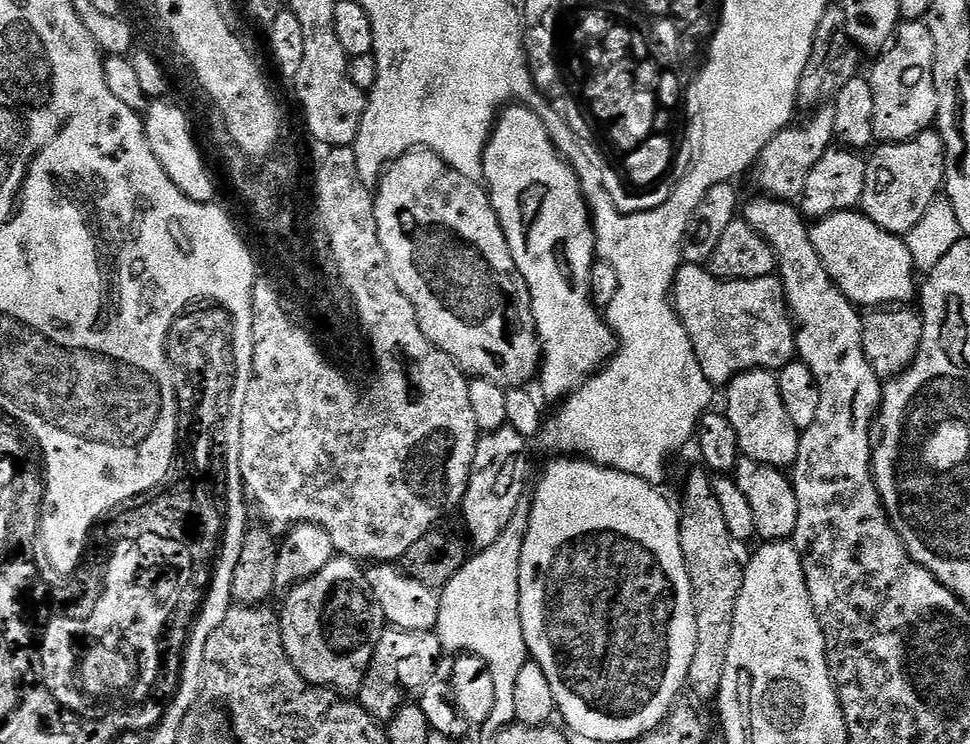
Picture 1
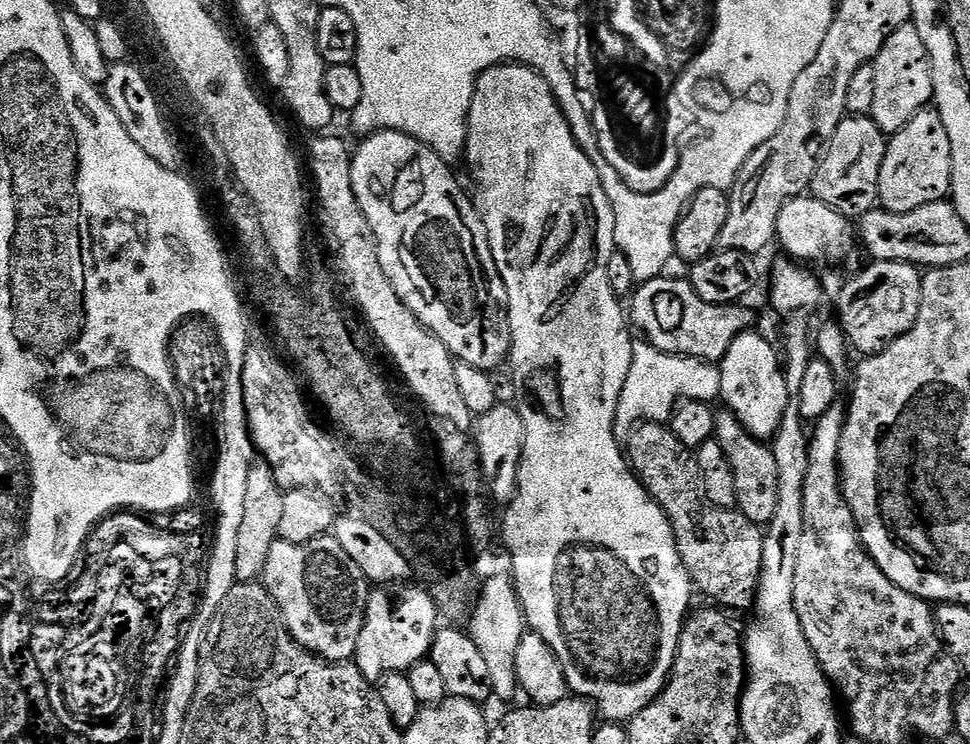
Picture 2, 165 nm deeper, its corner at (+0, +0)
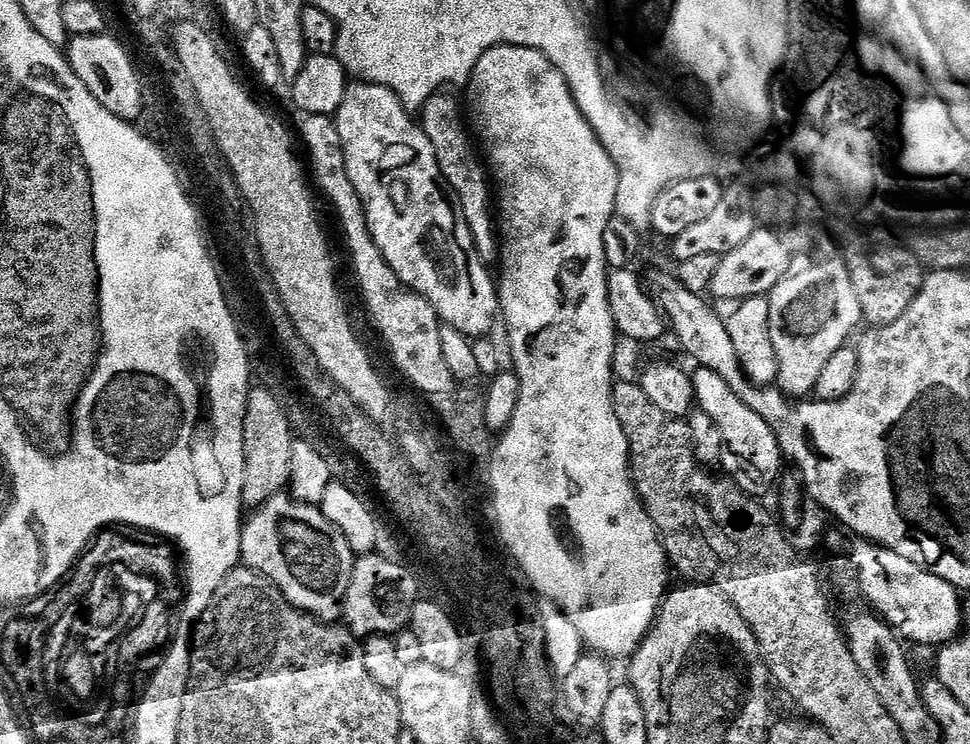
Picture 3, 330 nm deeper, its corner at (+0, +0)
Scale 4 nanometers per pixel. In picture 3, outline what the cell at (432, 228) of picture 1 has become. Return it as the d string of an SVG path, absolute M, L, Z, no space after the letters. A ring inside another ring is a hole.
M349 83L334 119L344 146L350 182L354 182L354 190L364 207L370 234L396 277L407 288L425 296L447 327L469 338L487 337L496 320L498 324L500 297L497 281L493 273L492 276L488 273L489 265L478 254L470 226L466 226L466 214L462 214L460 201L438 166L430 138L423 127L408 116L411 116L409 109L390 89L381 84Z

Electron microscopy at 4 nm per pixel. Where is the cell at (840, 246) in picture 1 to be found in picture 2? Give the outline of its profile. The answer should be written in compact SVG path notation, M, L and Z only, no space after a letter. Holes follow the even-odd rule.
M803 194L786 202L784 211L778 214L775 239L788 251L785 253L789 257L800 262L829 260L836 264L839 260L850 259L852 251L856 246L858 248L858 232L853 221L812 194Z

